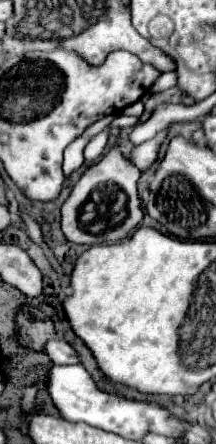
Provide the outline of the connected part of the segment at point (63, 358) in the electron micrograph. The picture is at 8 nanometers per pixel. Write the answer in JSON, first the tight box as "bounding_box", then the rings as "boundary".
{"bounding_box":[46,339,78,365],"boundary":[[[52,339],[46,343],[46,355],[56,363],[56,365],[72,365],[72,363],[78,363],[78,355],[76,355],[76,349],[62,341],[62,339]]]}

